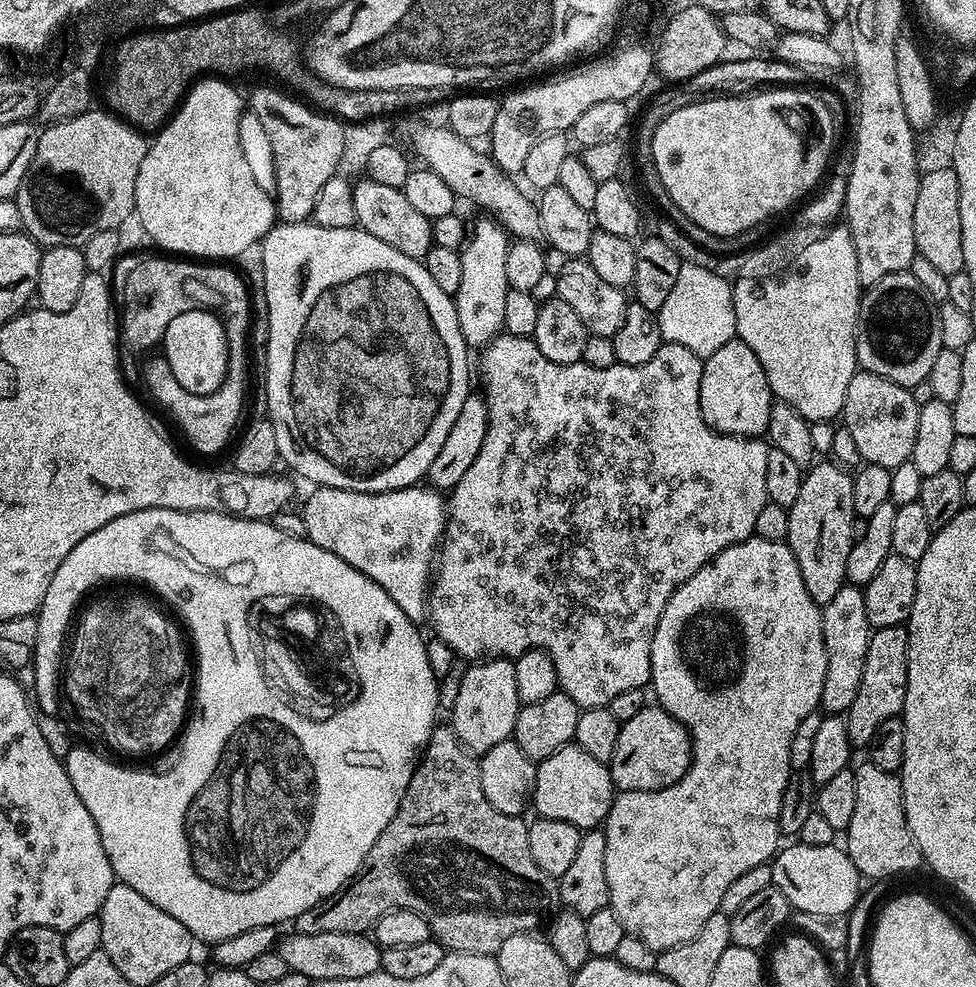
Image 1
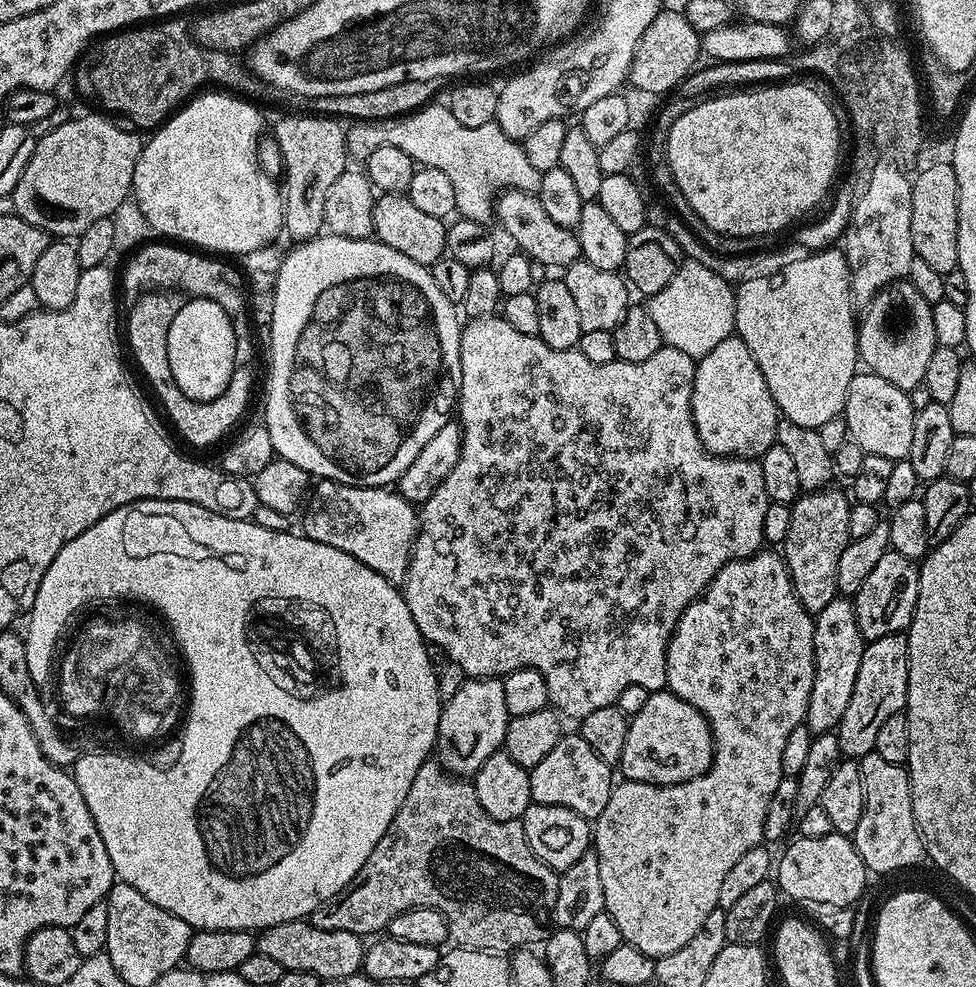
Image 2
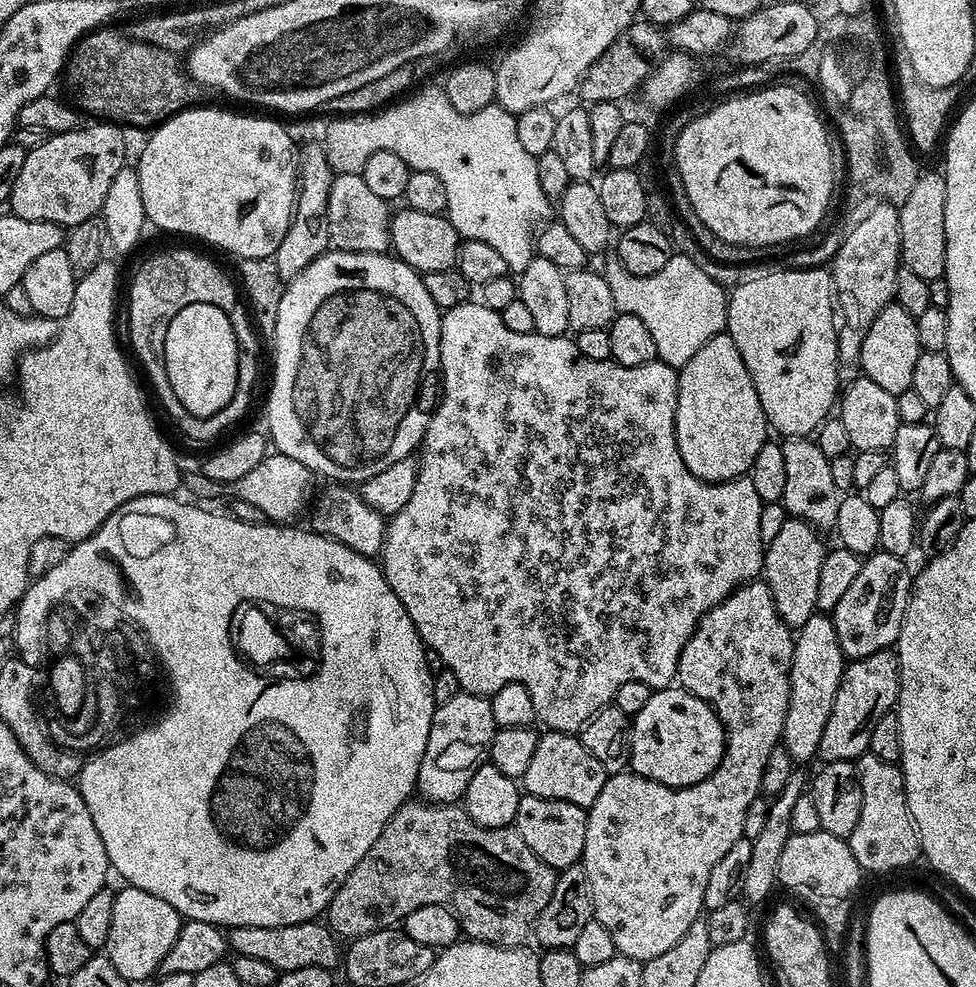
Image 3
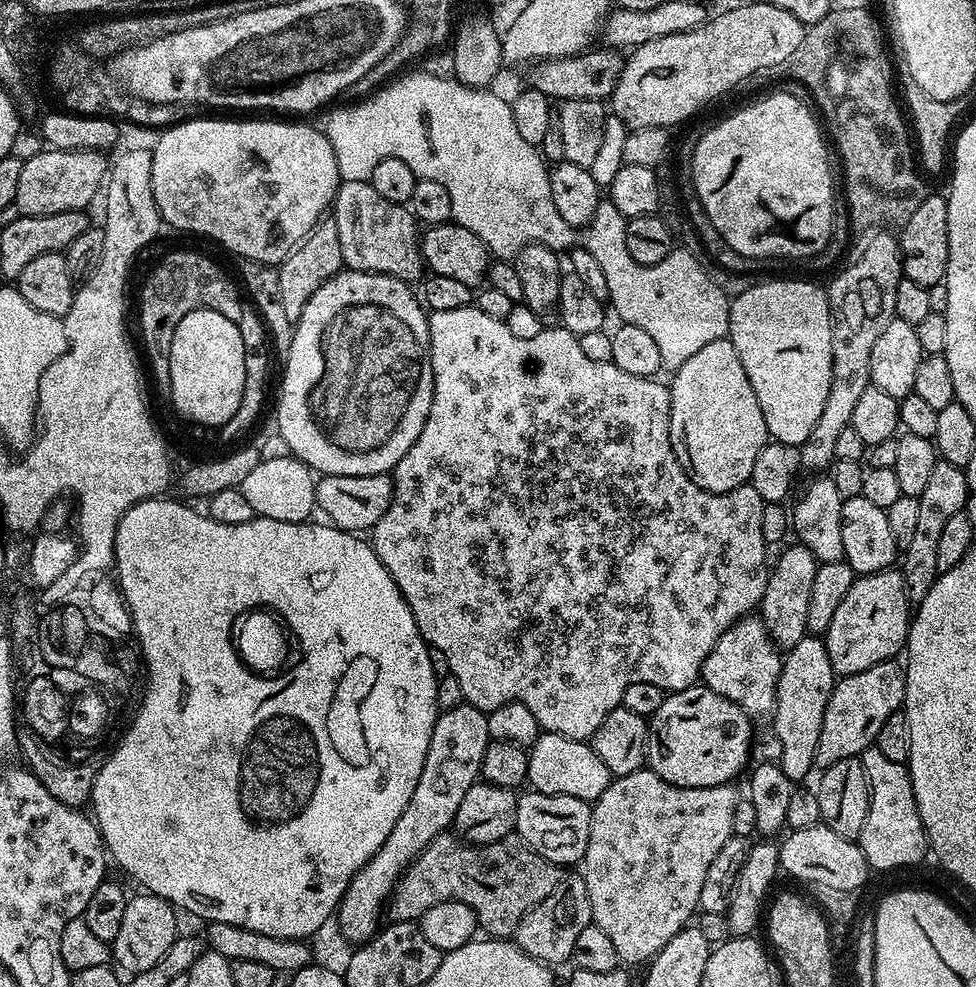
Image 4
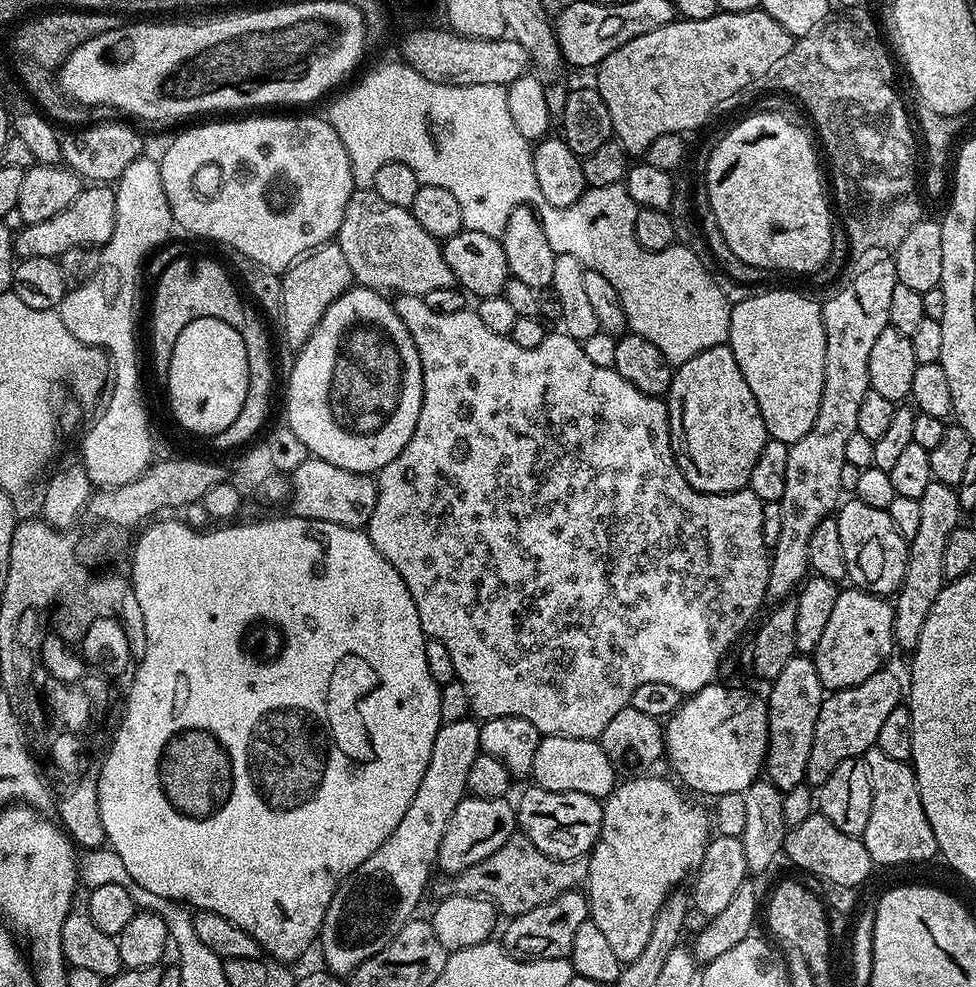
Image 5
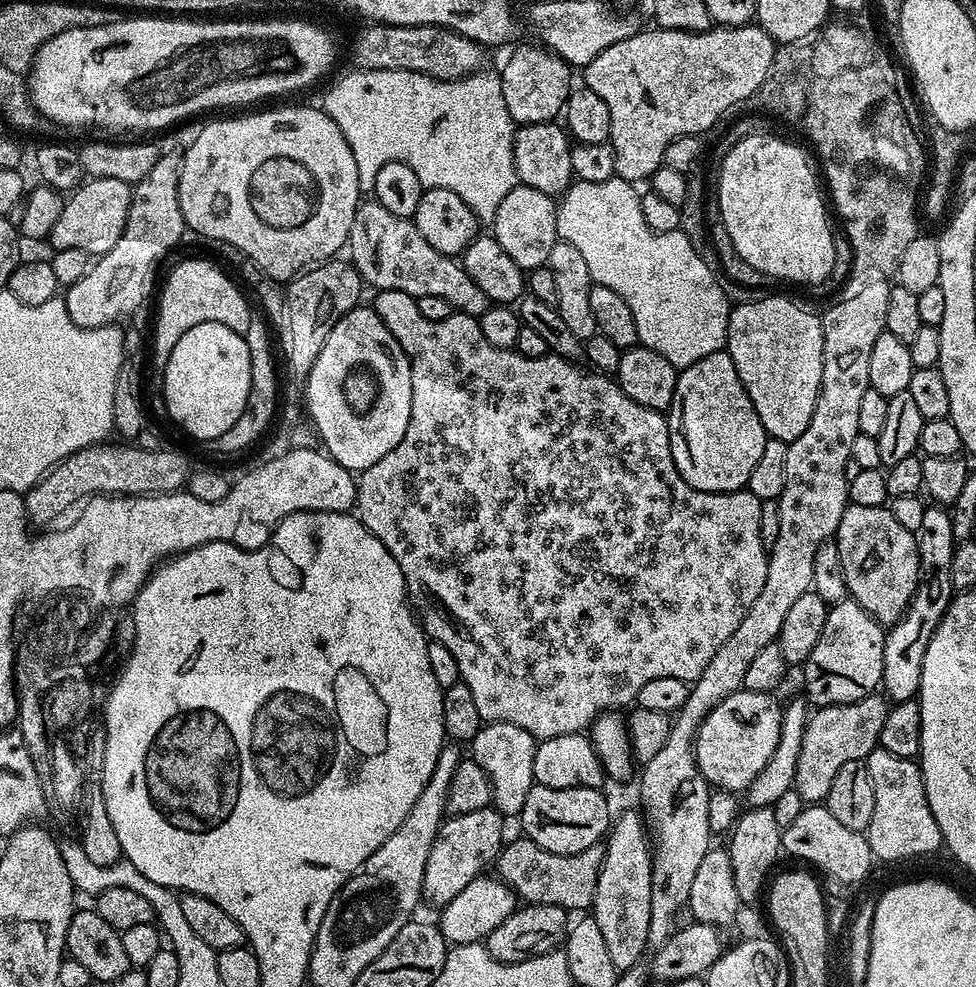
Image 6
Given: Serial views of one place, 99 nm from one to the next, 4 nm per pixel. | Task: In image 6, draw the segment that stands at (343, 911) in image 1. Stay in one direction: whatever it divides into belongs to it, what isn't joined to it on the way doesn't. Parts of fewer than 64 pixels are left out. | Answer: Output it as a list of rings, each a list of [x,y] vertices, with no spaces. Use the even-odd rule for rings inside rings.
[[[509,839],[501,847],[500,854],[494,861],[494,868],[497,868],[495,871],[499,879],[509,884],[524,904],[558,906],[572,914],[591,909],[598,886],[598,874],[604,861],[603,843],[590,846],[578,854],[554,854],[550,850],[542,850],[542,846],[530,839],[519,839]]]

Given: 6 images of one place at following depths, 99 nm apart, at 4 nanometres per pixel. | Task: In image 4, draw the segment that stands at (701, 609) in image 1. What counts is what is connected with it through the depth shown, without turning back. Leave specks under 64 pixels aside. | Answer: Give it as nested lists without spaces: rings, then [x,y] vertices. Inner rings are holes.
[[[749,614],[742,620],[734,621],[726,634],[718,638],[700,674],[705,688],[734,702],[749,718],[767,717],[776,707],[776,687],[781,663],[781,649],[770,638],[763,620],[759,615]],[[641,770],[615,777],[592,804],[590,838],[584,851],[582,875],[590,894],[592,923],[608,935],[625,965],[647,965],[658,950],[693,919],[700,907],[706,870],[710,870],[710,862],[718,858],[718,850],[733,836],[738,793],[732,787],[731,783],[726,783],[709,788],[679,788],[658,778],[651,770]]]

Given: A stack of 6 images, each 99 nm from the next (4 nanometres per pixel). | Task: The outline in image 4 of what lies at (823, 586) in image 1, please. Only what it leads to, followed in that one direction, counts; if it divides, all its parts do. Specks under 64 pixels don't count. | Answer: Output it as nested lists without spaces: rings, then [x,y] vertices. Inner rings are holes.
[[[799,542],[790,544],[783,549],[785,552],[777,560],[775,557],[771,565],[766,582],[766,594],[762,594],[758,609],[758,615],[763,620],[770,638],[781,650],[798,646],[798,642],[802,642],[802,638],[809,635],[806,613],[810,606],[810,593],[814,587],[814,574],[817,566],[814,554],[806,546]]]

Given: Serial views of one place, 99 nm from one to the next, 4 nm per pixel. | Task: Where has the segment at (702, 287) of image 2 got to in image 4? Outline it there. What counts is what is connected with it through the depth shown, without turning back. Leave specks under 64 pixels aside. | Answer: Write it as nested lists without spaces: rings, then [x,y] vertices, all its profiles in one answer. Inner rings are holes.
[[[602,202],[594,214],[594,218],[583,229],[582,246],[594,254],[598,266],[602,266],[602,275],[606,278],[606,290],[608,291],[607,303],[621,317],[623,323],[630,326],[639,326],[641,330],[647,330],[652,339],[658,345],[658,351],[662,353],[664,368],[675,370],[687,362],[693,354],[698,354],[702,346],[715,340],[723,340],[728,335],[728,306],[729,297],[710,278],[708,268],[694,254],[683,250],[673,250],[669,256],[662,258],[657,264],[639,264],[630,258],[626,250],[626,230],[624,229],[626,217],[620,213],[611,202]]]

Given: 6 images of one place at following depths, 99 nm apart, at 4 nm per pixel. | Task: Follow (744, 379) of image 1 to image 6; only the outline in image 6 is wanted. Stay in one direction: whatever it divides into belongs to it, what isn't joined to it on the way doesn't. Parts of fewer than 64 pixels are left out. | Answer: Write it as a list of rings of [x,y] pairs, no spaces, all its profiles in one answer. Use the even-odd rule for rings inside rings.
[[[727,350],[706,354],[706,358],[698,358],[698,362],[679,369],[674,398],[666,419],[674,466],[678,466],[678,474],[682,474],[690,486],[703,492],[747,489],[769,434],[762,426],[762,418],[758,418],[758,410],[754,410],[754,402],[750,402],[750,394],[746,394],[746,386],[742,386],[742,378],[738,378],[738,370],[734,370],[734,358],[730,358]]]

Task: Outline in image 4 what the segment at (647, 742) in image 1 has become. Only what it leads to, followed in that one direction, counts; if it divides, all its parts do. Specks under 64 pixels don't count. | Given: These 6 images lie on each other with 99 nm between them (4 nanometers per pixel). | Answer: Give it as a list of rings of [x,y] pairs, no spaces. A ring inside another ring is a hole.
[[[703,683],[668,692],[662,706],[648,720],[647,767],[679,788],[709,788],[735,781],[735,776],[749,767],[752,724],[734,702],[714,694]]]

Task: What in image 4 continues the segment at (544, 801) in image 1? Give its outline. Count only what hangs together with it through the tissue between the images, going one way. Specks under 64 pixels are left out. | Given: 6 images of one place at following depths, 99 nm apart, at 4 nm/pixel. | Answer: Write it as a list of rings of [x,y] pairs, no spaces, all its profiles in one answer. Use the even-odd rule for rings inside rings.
[[[541,731],[540,737],[530,745],[528,753],[528,784],[542,794],[562,794],[594,802],[612,783],[614,777],[594,754],[591,743],[571,740],[562,734]]]

